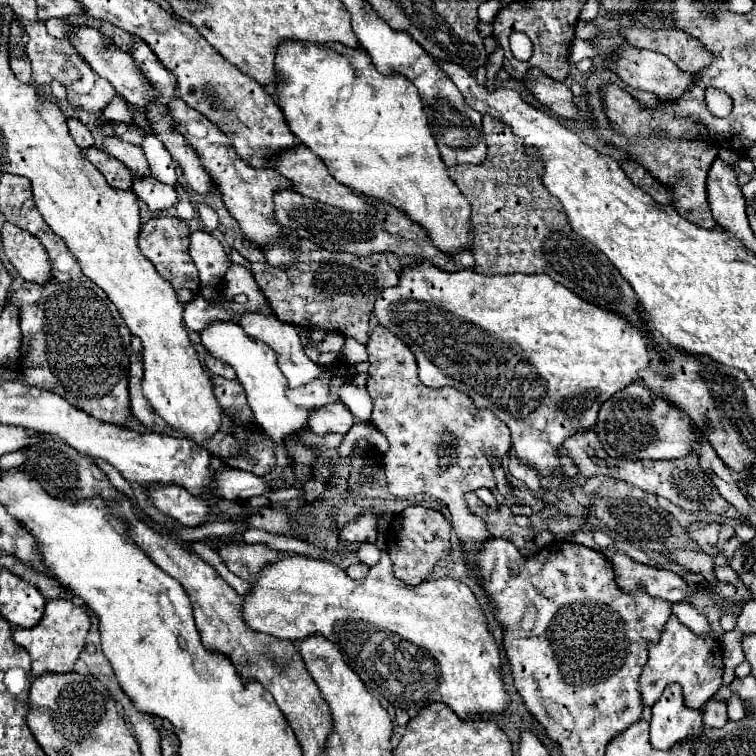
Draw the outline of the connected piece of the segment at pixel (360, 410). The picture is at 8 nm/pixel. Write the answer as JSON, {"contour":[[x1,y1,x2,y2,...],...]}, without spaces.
{"contour":[[344,384,344,386,340,386,340,400,362,422,366,422,370,418,372,400,370,400,370,396,368,396,368,392,366,392,364,386,356,386,356,384]]}

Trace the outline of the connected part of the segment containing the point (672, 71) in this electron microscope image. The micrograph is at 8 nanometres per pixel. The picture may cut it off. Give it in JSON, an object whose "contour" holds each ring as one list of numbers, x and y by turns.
{"contour":[[620,46,618,54,612,56,612,60,606,60,606,66,616,72,628,86,636,88,636,90,646,90,646,92,654,92,658,96,660,102,676,102,676,98,680,94,684,94,690,86,696,84,696,76,688,74,684,70,680,70,668,56,652,52,652,50,640,50,634,46]]}

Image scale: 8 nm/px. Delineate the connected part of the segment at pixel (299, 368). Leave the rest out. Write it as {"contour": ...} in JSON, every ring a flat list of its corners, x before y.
{"contour":[[244,312,244,314,232,314,232,318,236,320,236,324,238,324,250,338,260,340,260,342,266,342,266,344,276,352,276,356,278,356,278,366,280,366,282,374,288,378,288,382,290,382,292,388,302,386,302,384,308,384,308,382,320,378,322,366,316,364,316,362,312,362,312,360,304,354,300,336,298,336,298,332,296,332,294,326,280,322,274,314,262,316,262,314,256,314,256,312]]}

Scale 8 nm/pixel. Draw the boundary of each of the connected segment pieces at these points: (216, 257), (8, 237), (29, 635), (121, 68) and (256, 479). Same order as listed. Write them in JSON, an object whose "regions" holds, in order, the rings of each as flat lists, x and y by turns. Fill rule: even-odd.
{"regions":[[[204,230,190,232,190,256,198,268,202,286,220,286,232,264,222,244]],[[6,222,2,226,2,248,24,280,38,284,50,280,50,258,38,238,32,234]],[[58,598,46,604,42,622,38,622,34,628,14,628,12,638,16,644,28,650,32,658,30,674,36,678,44,672,70,672,84,648,88,630,90,630,90,616,84,612,84,608,76,606,72,600]],[[68,24,68,40,74,44,74,48,78,50,78,54,92,66,92,70,98,72,102,78,106,78,118,90,118,94,124,96,132,106,144,108,156,96,156,92,152,90,152,86,146,82,146,78,140,74,140,70,132,62,132,56,130,54,126,54,116,44,110,44,108,48,104,46,106,42,110,42,110,38,106,34,98,32,96,28,90,28,90,26]],[[220,470,216,472,216,490,220,498,226,500,248,500,260,494,272,494,280,488,272,488,266,484,262,476,242,470]]]}

